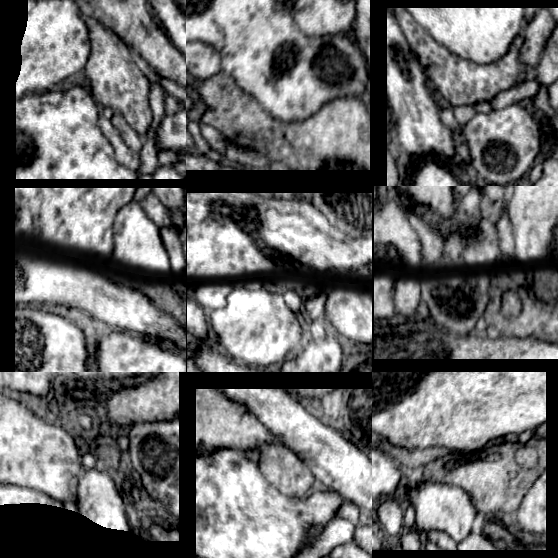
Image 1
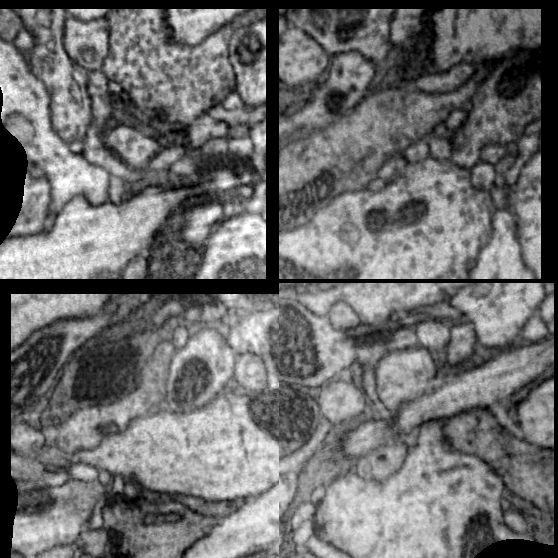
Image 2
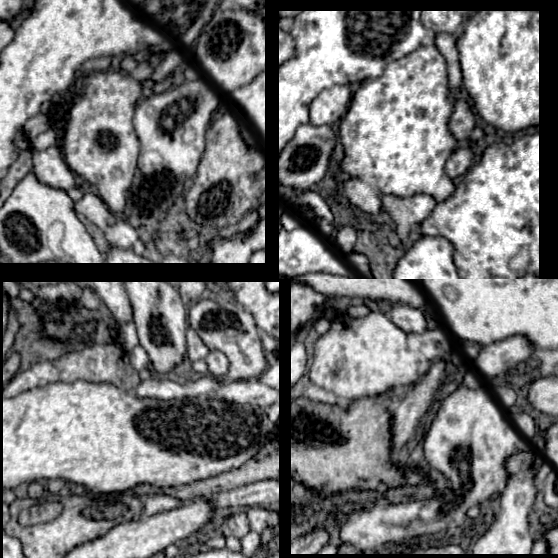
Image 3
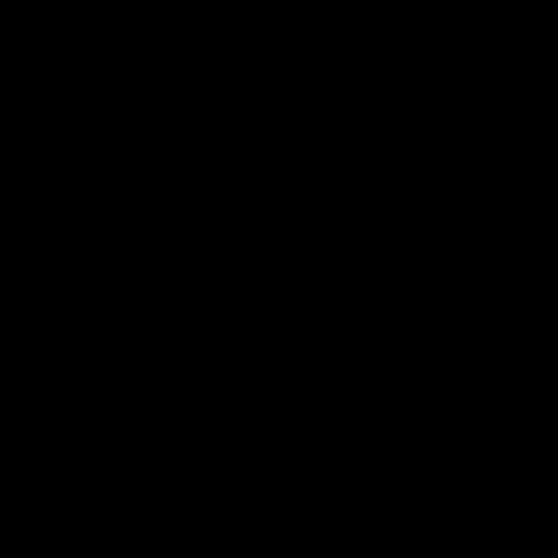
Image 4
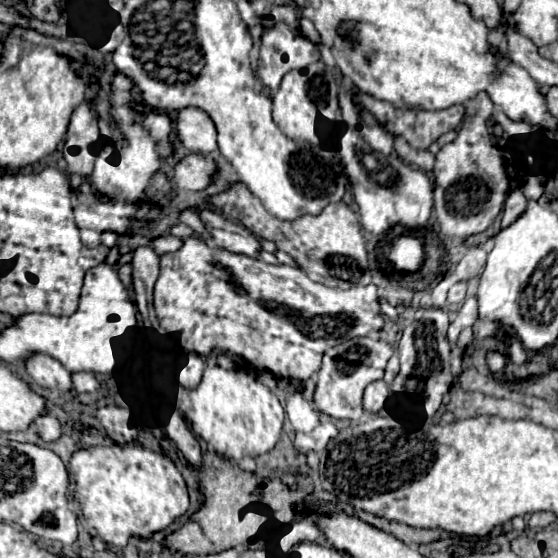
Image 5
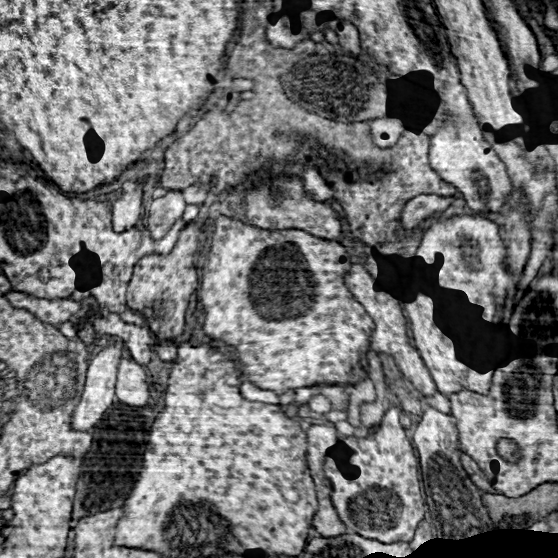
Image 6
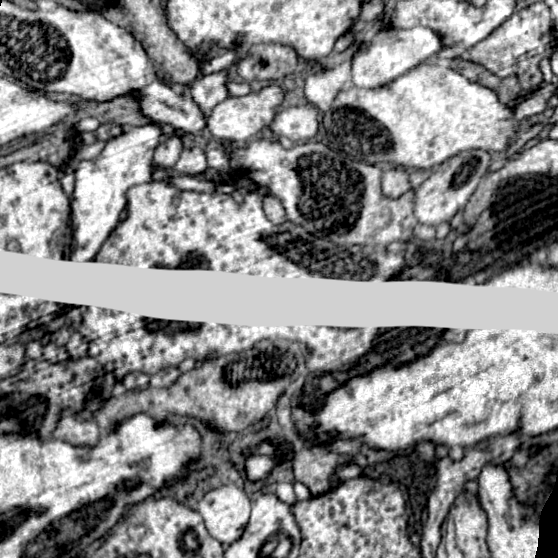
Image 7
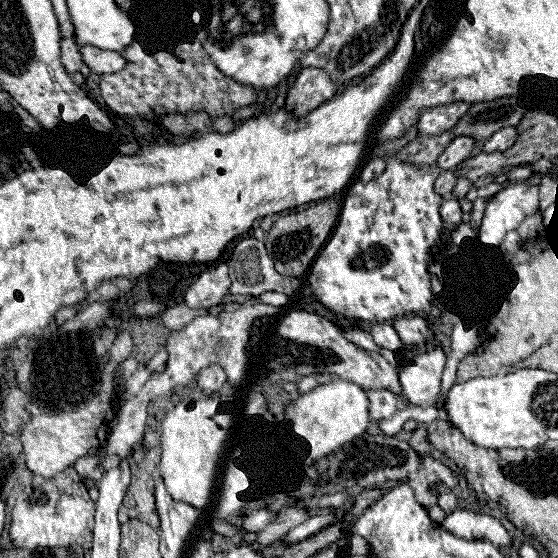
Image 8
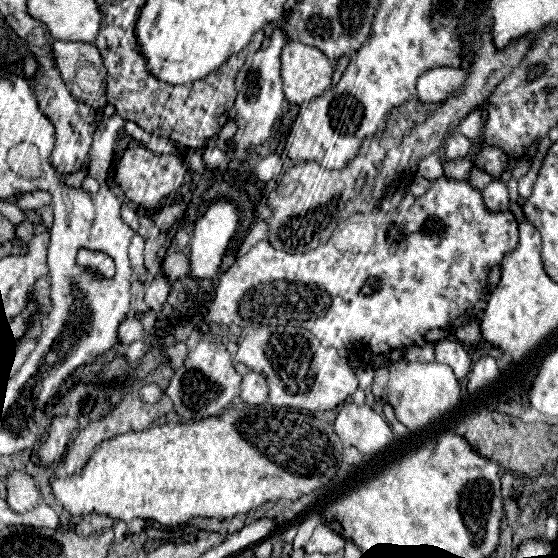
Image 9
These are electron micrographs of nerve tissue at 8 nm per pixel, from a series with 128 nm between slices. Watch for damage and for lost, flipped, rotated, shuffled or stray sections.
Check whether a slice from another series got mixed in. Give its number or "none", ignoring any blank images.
6

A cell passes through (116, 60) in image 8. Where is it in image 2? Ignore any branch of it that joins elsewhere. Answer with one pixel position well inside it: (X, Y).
(86, 43)

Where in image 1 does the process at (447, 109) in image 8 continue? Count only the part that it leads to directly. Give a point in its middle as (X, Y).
(200, 61)

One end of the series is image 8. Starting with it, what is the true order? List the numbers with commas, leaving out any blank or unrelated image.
8, 7, 2, 9, 1, 5, 3

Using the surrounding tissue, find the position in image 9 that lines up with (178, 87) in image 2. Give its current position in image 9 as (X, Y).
(183, 111)

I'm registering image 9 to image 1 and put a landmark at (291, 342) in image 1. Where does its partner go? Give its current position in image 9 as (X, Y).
(380, 409)

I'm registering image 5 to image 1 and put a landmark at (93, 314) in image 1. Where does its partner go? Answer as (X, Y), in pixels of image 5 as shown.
(79, 436)

